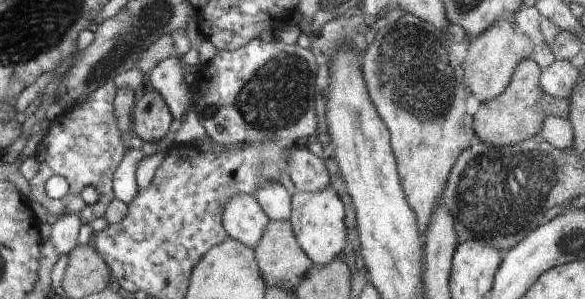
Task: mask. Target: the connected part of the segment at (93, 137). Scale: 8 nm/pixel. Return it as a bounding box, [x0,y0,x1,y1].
[28,81,129,224]

